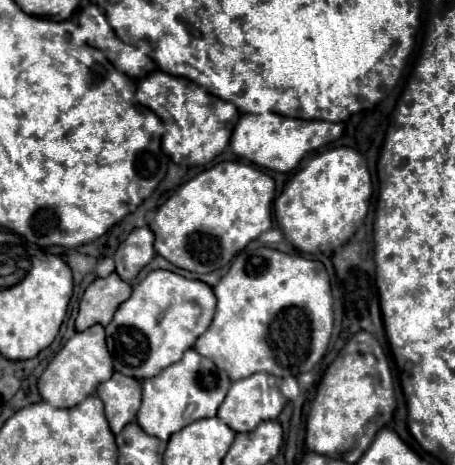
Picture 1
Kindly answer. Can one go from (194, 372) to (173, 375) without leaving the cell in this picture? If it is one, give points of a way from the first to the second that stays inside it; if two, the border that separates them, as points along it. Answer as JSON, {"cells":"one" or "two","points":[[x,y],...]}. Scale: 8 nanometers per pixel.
{"cells":"one","points":[[183,373]]}

